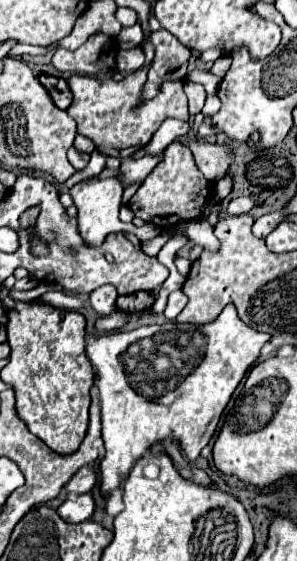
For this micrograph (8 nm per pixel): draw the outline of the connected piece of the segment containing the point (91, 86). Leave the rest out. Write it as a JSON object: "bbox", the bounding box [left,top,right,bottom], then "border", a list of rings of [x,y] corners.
{"bbox":[66,65,190,159],"border":[[[148,65],[136,73],[130,73],[128,77],[124,77],[120,81],[114,81],[110,77],[94,79],[94,77],[86,77],[86,75],[72,75],[68,79],[68,87],[74,97],[72,97],[72,103],[66,109],[66,113],[76,121],[78,133],[92,139],[96,149],[100,153],[104,153],[106,157],[118,157],[118,159],[132,157],[134,153],[118,153],[118,151],[124,151],[124,149],[138,151],[138,149],[146,147],[146,143],[152,139],[154,131],[158,131],[158,127],[162,125],[164,119],[174,117],[174,119],[188,121],[188,117],[190,117],[186,95],[182,91],[180,81],[166,81],[162,85],[160,95],[138,105],[140,89],[146,81],[146,71],[148,71]]]}

